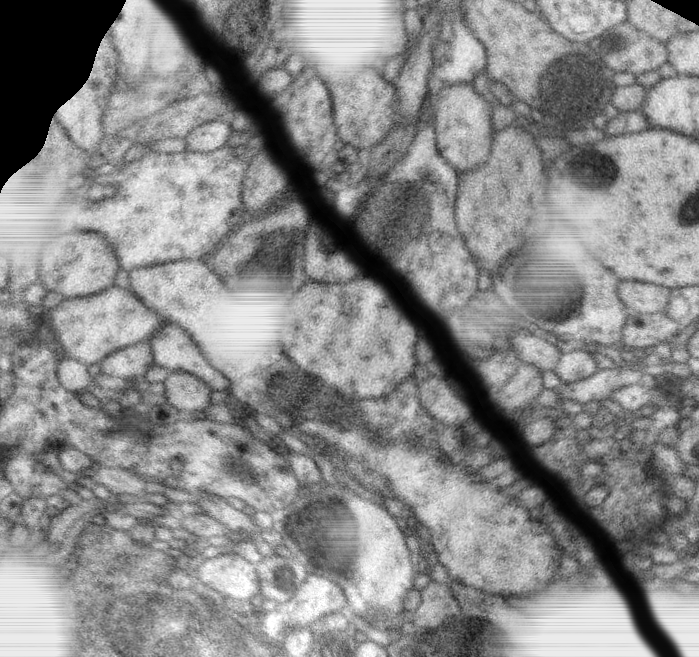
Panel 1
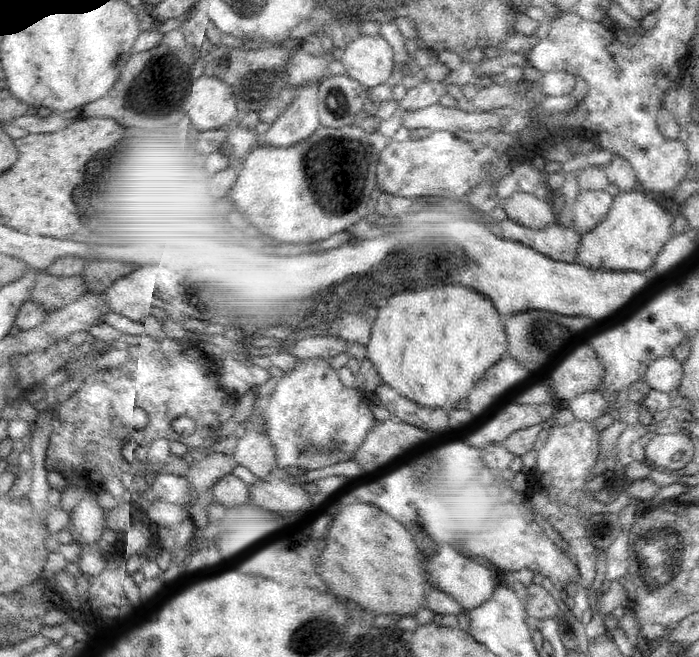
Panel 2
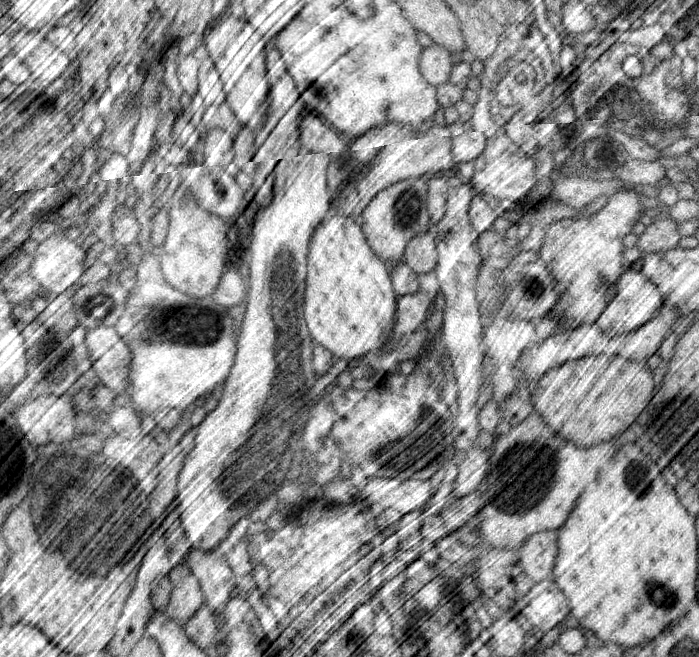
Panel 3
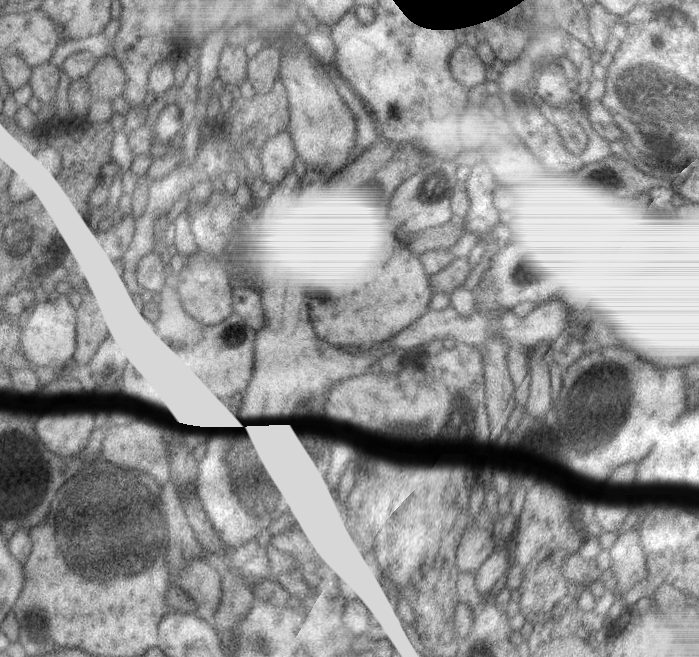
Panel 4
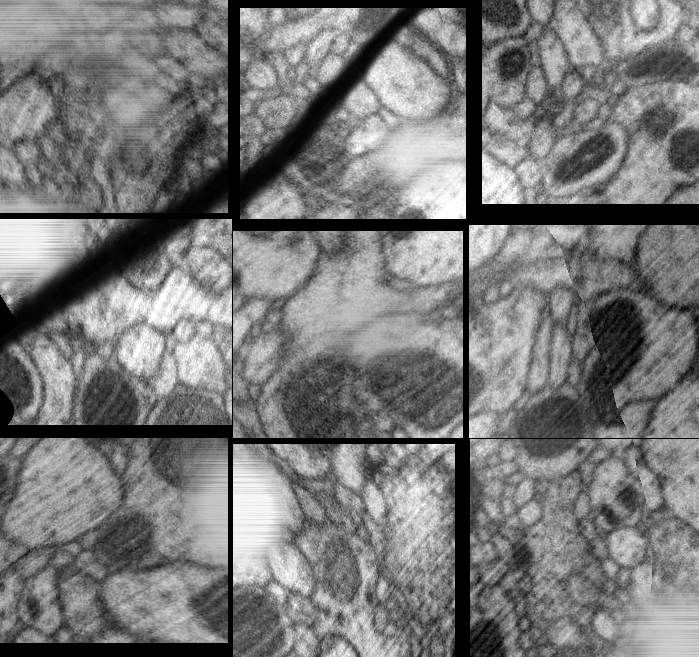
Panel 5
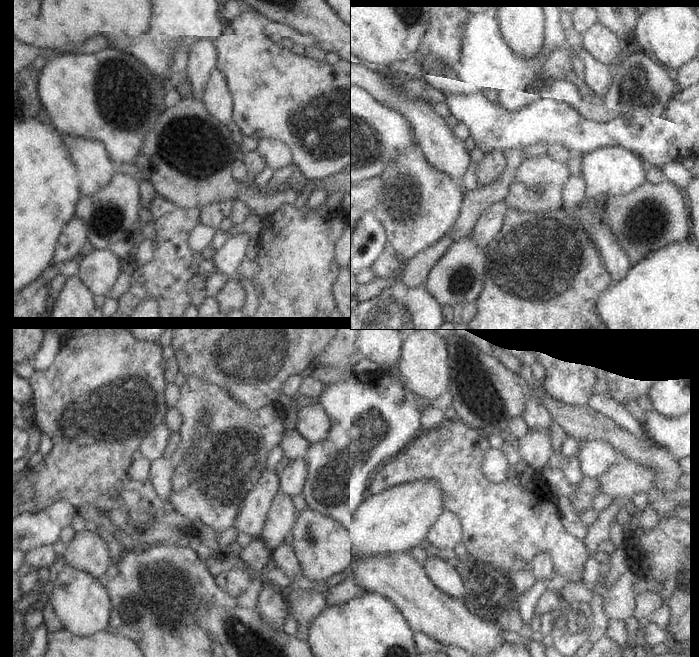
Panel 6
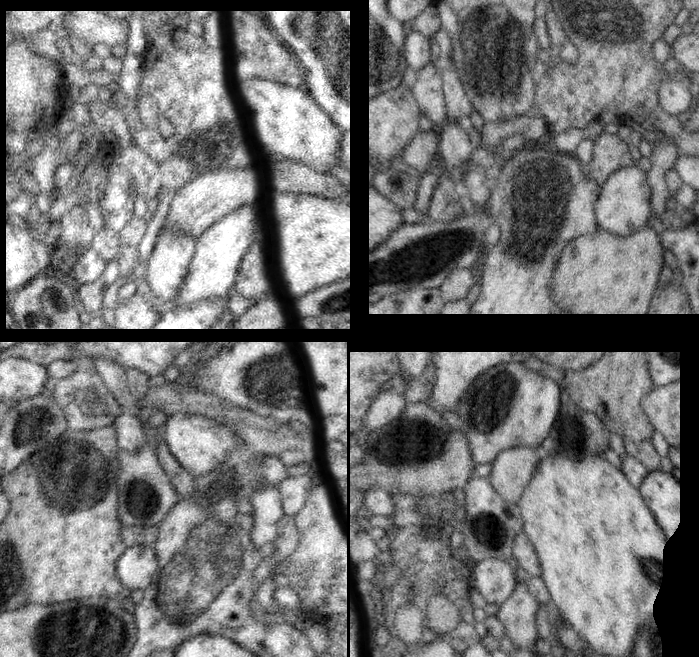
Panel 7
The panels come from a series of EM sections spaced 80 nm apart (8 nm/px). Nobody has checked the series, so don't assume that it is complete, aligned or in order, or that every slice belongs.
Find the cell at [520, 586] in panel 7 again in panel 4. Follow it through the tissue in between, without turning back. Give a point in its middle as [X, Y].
[624, 557]

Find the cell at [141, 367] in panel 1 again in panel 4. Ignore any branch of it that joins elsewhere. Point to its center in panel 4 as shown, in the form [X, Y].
[263, 70]

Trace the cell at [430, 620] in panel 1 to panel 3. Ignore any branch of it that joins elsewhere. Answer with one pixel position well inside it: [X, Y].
[143, 457]

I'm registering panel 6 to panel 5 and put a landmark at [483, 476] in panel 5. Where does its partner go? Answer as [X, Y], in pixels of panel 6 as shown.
[253, 206]

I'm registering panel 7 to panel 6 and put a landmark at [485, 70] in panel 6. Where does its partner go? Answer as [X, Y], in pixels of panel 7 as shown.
[204, 288]

